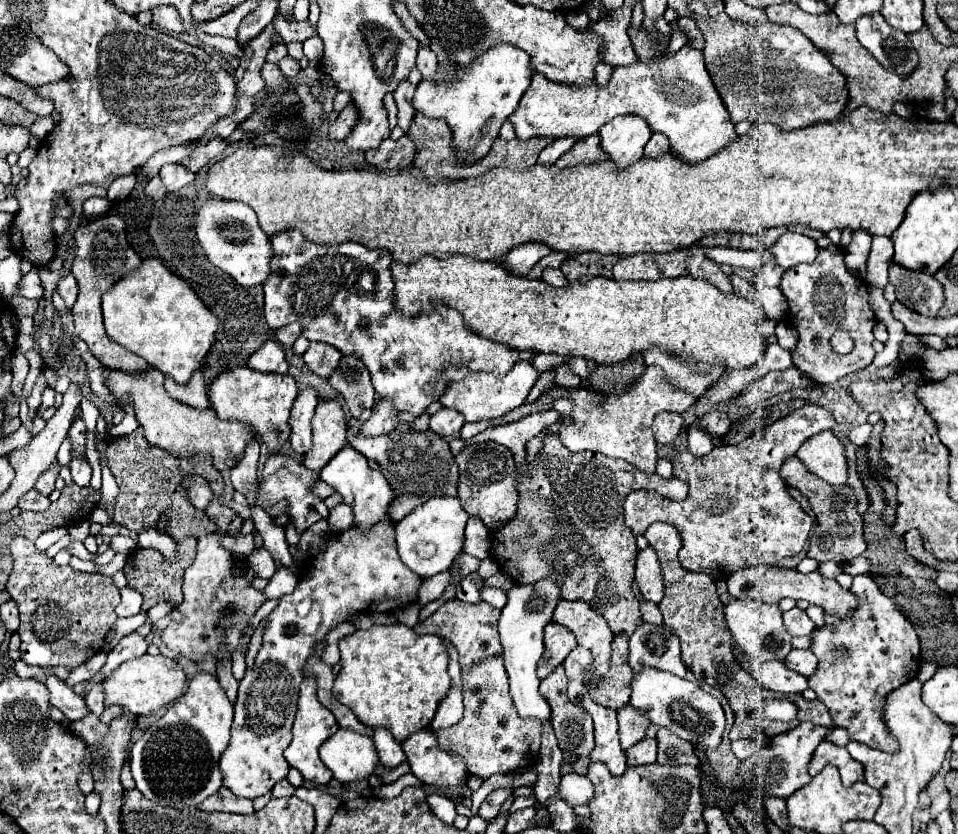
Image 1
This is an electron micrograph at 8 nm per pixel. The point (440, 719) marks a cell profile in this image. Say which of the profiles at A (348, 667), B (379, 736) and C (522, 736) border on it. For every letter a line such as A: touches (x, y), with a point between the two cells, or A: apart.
A: touches (449, 678)
B: apart
C: touches (460, 679)

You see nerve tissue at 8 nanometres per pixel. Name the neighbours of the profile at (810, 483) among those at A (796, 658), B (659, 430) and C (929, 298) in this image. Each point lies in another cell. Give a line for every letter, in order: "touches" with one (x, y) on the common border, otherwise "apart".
A: apart
B: apart
C: apart

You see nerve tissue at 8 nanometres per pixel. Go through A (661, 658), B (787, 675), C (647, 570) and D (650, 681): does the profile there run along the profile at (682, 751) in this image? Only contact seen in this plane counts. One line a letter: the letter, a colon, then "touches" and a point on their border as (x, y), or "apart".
A: apart
B: apart
C: apart
D: touches (675, 734)

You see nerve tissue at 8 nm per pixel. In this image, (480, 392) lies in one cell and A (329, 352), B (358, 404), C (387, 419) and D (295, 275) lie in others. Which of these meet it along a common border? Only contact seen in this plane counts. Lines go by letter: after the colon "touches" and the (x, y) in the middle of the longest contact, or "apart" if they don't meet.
A: apart
B: apart
C: apart
D: touches (484, 371)

